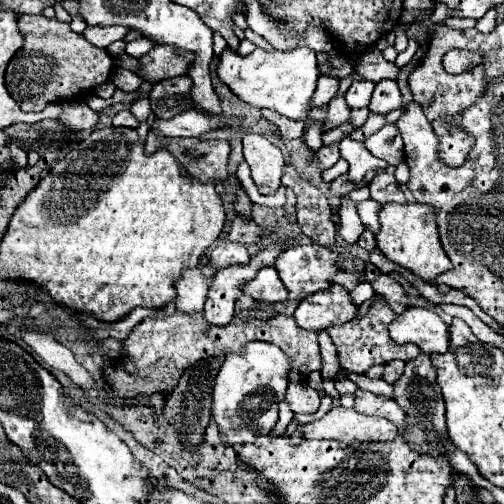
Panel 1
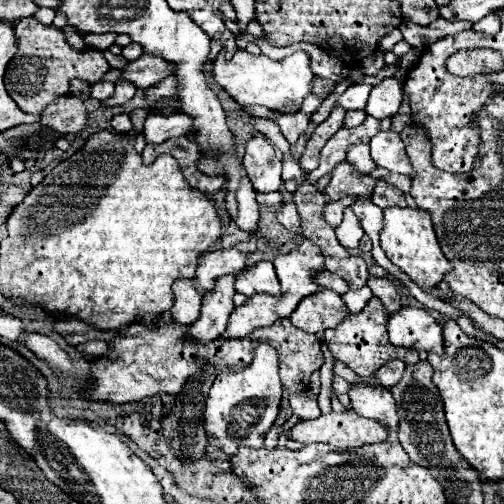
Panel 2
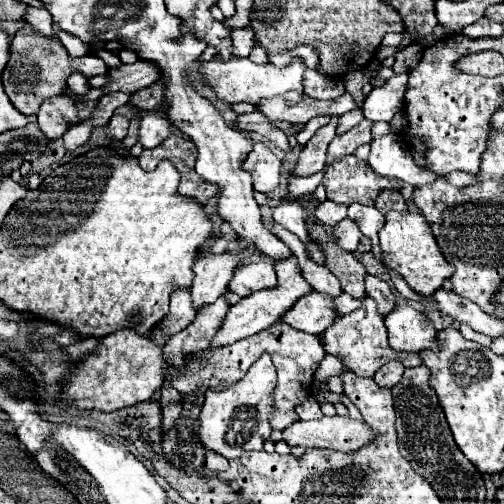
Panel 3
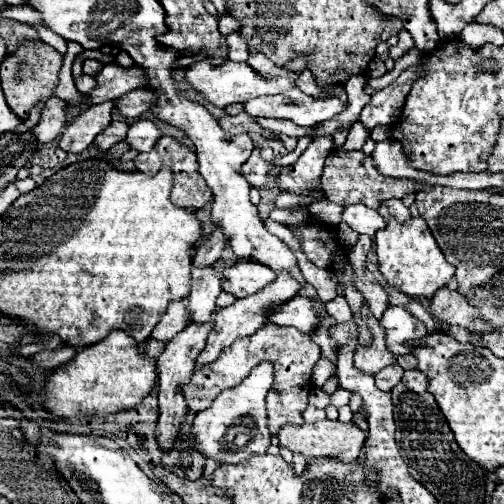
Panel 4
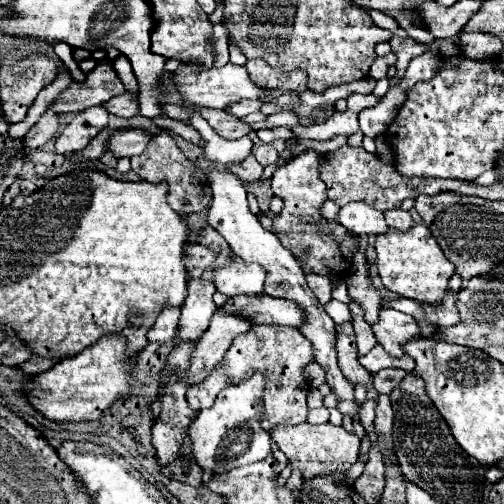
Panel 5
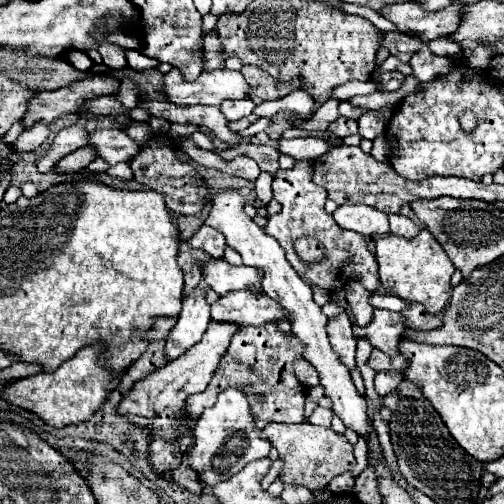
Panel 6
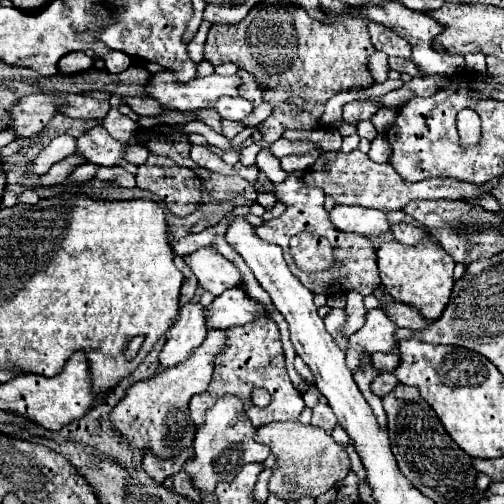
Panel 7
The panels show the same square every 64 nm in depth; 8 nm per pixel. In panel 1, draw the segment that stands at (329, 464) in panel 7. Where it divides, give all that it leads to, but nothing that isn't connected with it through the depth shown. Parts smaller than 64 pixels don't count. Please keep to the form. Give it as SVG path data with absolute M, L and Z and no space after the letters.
M332 408L320 420L302 426L302 438L308 440L336 440L346 446L356 442L388 442L394 440L398 430L386 418L366 416L354 408Z

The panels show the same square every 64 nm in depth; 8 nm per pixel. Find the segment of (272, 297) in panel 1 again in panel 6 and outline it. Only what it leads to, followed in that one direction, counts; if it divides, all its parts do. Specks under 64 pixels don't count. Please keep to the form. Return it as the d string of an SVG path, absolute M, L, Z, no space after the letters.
M210 258L204 266L202 262L196 262L202 270L202 278L206 284L218 294L226 294L232 290L244 290L250 286L260 286L262 272L250 266L232 266L224 258Z

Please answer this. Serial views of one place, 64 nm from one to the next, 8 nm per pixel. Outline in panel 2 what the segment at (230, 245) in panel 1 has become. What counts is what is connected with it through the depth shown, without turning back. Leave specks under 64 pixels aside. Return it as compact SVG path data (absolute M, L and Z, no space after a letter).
M222 248L214 252L206 252L198 260L196 268L196 290L206 296L212 292L216 280L226 274L236 274L246 268L246 254L238 248Z

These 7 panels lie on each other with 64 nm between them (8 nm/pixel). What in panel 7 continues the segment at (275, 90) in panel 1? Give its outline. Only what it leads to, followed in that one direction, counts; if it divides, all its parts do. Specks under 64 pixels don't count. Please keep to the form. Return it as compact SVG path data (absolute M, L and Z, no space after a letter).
M164 70L150 76L146 84L146 94L154 98L166 110L198 110L214 104L220 96L238 96L240 78L234 76L206 76L188 80L184 84L174 80L174 74Z

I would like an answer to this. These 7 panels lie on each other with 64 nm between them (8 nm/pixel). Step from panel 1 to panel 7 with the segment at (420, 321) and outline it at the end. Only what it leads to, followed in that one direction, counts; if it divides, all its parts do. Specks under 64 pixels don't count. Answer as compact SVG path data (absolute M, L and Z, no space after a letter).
M380 308L368 310L364 326L348 338L350 348L346 350L346 362L352 373L356 372L360 364L360 356L372 356L374 352L392 352L396 348L394 330L396 324L388 320Z

